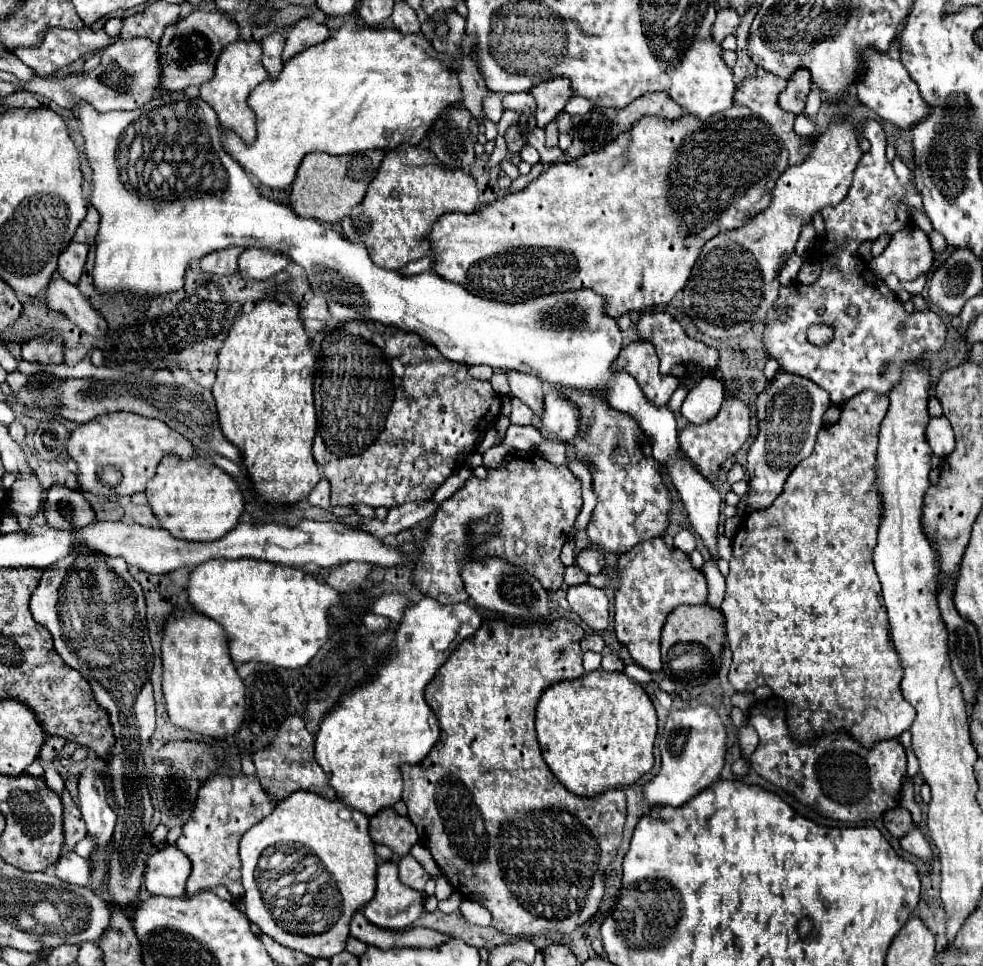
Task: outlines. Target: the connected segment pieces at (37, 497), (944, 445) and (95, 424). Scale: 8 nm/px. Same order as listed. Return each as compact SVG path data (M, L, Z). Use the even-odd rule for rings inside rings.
M24 473L24 477L12 485L10 509L34 517L42 509L42 497L44 497L44 491L40 489L40 483L36 481L36 477Z
M936 417L930 419L928 427L926 427L926 439L928 445L932 449L932 453L940 459L948 457L954 451L954 433L950 427L950 421L946 417Z
M124 411L106 413L94 421L78 425L66 441L66 451L78 463L78 491L86 491L102 499L112 495L130 497L138 491L144 491L146 483L156 475L156 467L164 453L176 453L184 459L194 457L192 443L166 423Z

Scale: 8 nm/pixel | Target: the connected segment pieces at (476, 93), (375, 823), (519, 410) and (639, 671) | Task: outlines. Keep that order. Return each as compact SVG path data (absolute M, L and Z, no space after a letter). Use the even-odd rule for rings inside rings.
M460 59L460 69L458 69L458 79L462 85L462 95L464 95L464 107L470 111L470 115L474 119L484 117L482 111L482 101L488 95L488 87L484 83L482 73L478 71L478 67L474 67L476 63L472 59Z
M384 809L384 811L376 813L374 817L370 817L370 837L372 837L374 843L380 843L380 845L390 847L396 857L408 855L410 847L418 841L418 833L416 833L412 821L408 817L400 817L394 809Z
M512 399L510 421L512 421L514 425L530 425L530 423L532 423L532 417L534 417L534 413L532 413L530 407L526 407L526 405L524 405L522 401L518 401L518 399Z
M629 664L625 666L624 673L634 681L642 683L650 683L652 681L651 675L644 668L637 664Z

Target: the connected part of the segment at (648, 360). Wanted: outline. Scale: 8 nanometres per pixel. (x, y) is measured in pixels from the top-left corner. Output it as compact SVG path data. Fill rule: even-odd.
M634 341L622 349L618 363L628 371L654 405L666 405L678 389L678 379L658 371L658 357L648 341Z

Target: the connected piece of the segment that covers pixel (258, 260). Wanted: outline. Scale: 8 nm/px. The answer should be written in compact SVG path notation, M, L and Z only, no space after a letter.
M246 249L240 255L238 271L250 279L270 279L272 275L284 271L290 259L284 253L270 253L268 249Z

